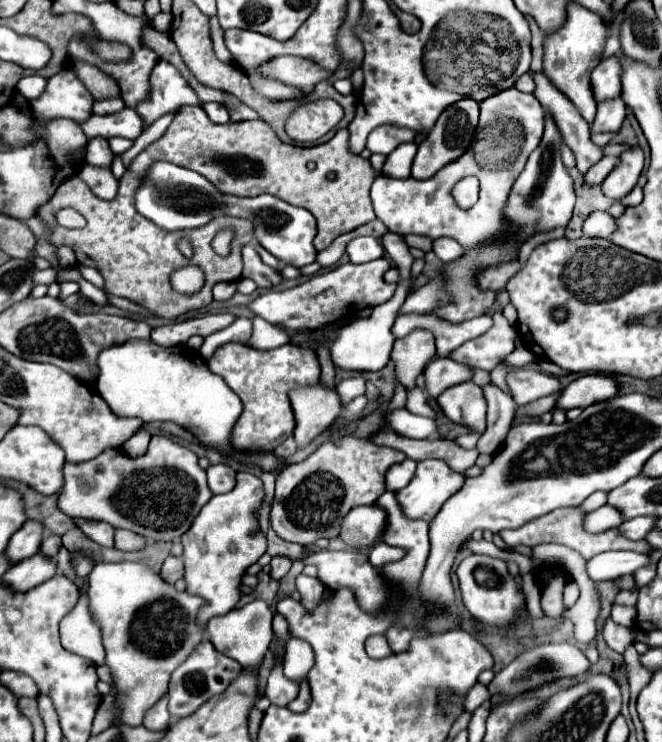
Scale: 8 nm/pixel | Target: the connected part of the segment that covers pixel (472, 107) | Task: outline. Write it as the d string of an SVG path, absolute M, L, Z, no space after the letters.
M460 99L460 103L446 107L442 111L442 115L438 117L434 129L430 129L428 137L418 145L418 153L412 163L412 177L414 179L428 179L434 173L438 173L438 169L442 169L450 161L458 159L468 149L468 145L474 137L476 125L478 125L478 103L474 99Z

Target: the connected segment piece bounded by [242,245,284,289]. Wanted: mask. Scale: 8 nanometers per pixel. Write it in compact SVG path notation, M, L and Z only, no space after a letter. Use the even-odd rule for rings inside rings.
M246 245L242 249L242 257L244 257L244 271L242 271L242 277L248 277L252 279L258 287L264 287L264 289L270 289L274 285L280 285L284 279L280 275L280 271L268 267L262 263L260 255L256 253L254 245ZM270 277L272 277L272 283L270 283Z

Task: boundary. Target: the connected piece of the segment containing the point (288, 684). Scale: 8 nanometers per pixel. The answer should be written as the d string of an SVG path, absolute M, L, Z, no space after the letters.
M276 663L274 669L270 671L268 685L266 685L266 697L272 701L272 705L286 707L290 701L296 699L300 685L292 679L286 679L282 673L282 663Z

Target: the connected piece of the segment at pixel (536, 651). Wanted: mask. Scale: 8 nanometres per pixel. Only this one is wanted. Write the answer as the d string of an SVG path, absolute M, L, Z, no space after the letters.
M544 643L544 645L536 645L536 647L530 647L528 651L524 651L522 655L518 655L508 667L504 667L494 679L492 683L488 685L488 691L494 695L494 693L504 693L504 695L518 695L518 693L524 693L528 689L534 689L538 685L544 685L548 681L554 681L558 677L574 677L574 675L580 675L584 671L588 671L590 663L586 659L586 655L570 645L570 643Z

